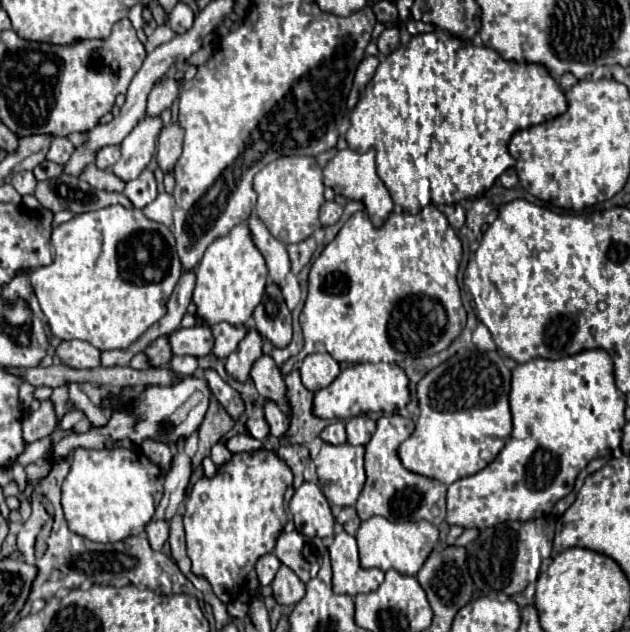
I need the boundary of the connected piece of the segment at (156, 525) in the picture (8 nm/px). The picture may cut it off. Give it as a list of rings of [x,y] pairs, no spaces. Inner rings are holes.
[[[151,521],[147,527],[145,527],[145,533],[147,533],[147,539],[149,539],[149,545],[153,551],[161,551],[163,543],[167,541],[169,537],[169,527],[165,521]]]

